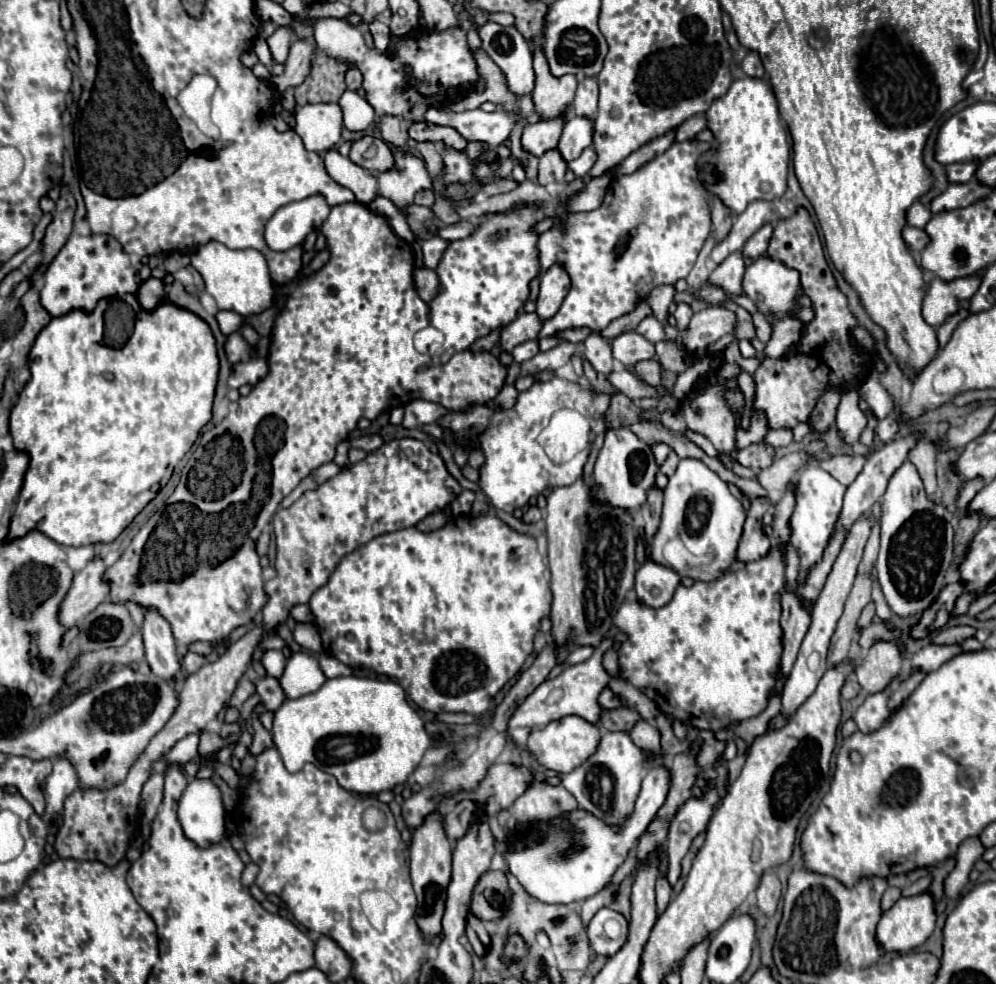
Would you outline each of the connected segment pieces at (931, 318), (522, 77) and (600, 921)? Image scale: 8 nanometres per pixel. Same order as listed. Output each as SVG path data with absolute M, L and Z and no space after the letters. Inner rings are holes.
M974 275L970 279L956 279L954 283L942 283L942 279L934 279L922 303L924 321L938 329L948 317L958 311L958 303L962 299L972 299L978 287L980 275Z
M484 23L478 29L482 49L506 75L510 91L514 95L526 95L534 89L532 53L526 39L516 27L502 27L496 23Z
M602 907L588 925L588 939L598 955L612 957L628 941L628 921L610 907Z

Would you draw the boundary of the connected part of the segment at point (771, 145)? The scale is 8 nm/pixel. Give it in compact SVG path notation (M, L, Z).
M752 77L734 81L728 93L710 105L704 117L706 127L714 135L714 145L698 161L698 181L708 201L718 197L732 215L740 215L756 199L780 199L786 191L790 145L768 81Z

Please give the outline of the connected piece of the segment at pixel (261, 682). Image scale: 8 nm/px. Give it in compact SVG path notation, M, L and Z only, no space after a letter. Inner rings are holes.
M258 677L252 683L254 683L256 693L260 695L261 703L266 710L275 712L282 705L284 693L280 689L278 679L274 679L274 677Z

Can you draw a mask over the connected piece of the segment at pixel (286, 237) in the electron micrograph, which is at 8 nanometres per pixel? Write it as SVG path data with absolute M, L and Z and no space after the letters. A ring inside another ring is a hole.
M314 195L280 207L266 223L266 243L272 251L288 251L300 245L308 233L320 231L330 207L326 199Z

